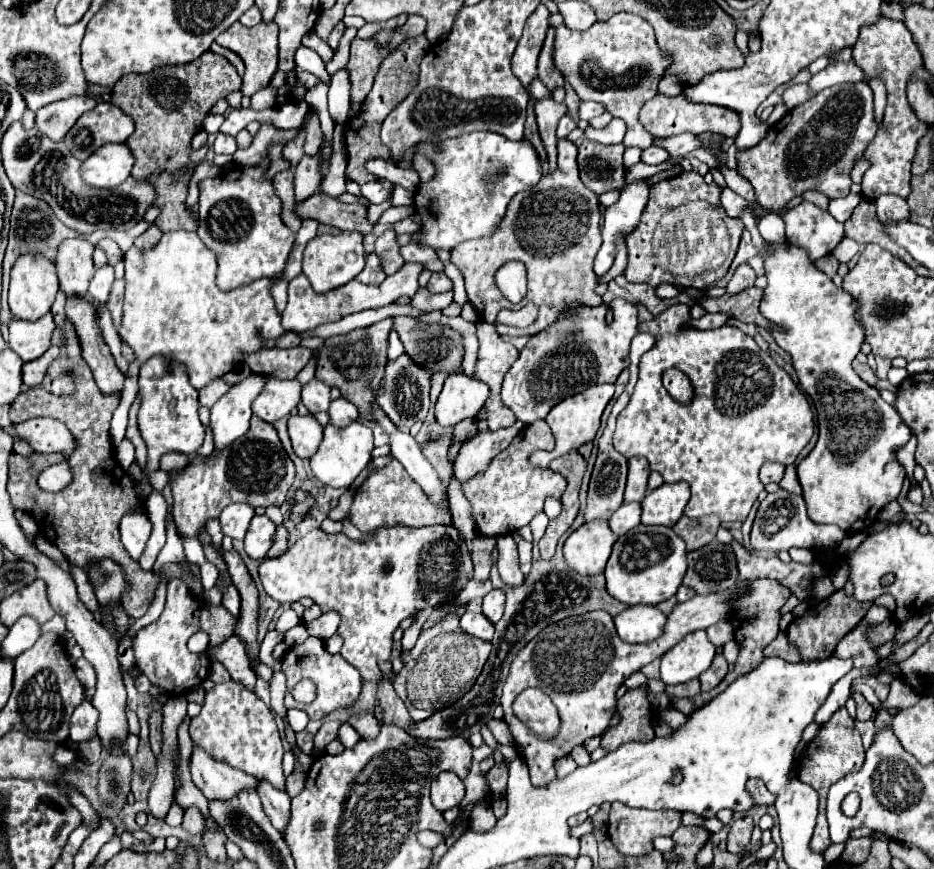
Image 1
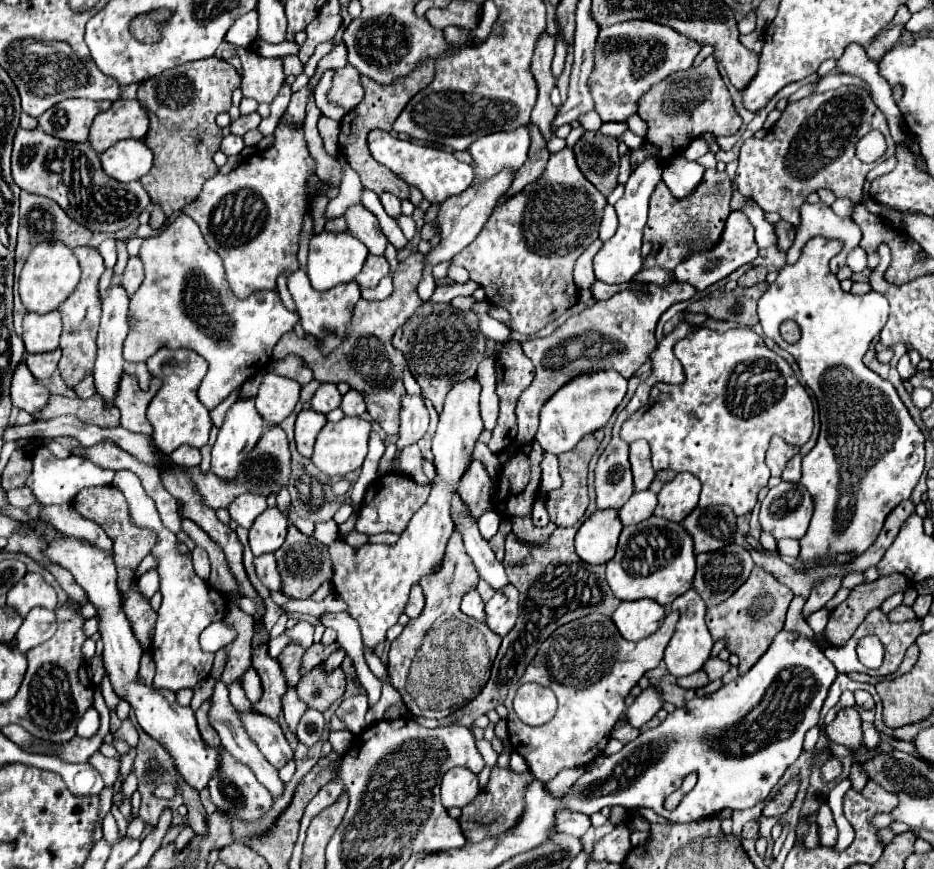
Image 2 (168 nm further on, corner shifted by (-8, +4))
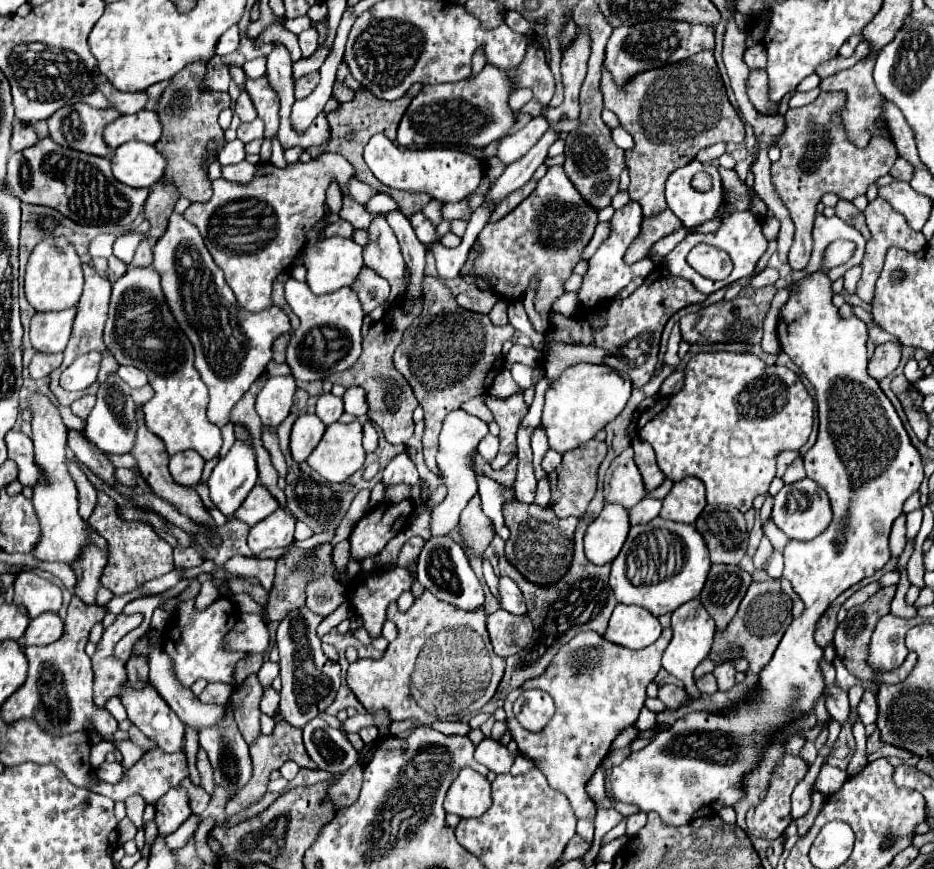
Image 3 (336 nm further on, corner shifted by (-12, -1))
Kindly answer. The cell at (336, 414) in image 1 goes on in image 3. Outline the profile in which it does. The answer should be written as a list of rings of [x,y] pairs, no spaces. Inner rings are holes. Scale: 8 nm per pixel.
[[[349,387],[343,395],[345,401],[345,411],[355,415],[355,417],[363,417],[367,415],[367,399],[365,399],[365,391],[363,387]]]

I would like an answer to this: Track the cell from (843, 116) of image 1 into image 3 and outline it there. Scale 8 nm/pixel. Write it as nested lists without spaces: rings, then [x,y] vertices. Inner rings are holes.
[[[821,93],[813,103],[785,113],[787,127],[779,137],[781,159],[771,165],[771,179],[795,223],[795,239],[789,251],[789,265],[793,271],[801,271],[805,263],[809,263],[811,229],[815,207],[821,197],[825,193],[835,193],[839,199],[853,201],[857,195],[863,195],[871,183],[887,175],[897,159],[897,149],[891,139],[873,137],[865,149],[845,139],[845,129],[837,119],[837,111],[843,103],[845,95]]]

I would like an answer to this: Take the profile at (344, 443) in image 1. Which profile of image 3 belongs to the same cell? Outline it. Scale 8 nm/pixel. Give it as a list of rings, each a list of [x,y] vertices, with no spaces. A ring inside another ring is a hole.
[[[359,421],[349,425],[327,425],[323,439],[307,457],[309,467],[313,467],[323,479],[329,479],[329,483],[341,483],[351,477],[365,463],[361,429]]]

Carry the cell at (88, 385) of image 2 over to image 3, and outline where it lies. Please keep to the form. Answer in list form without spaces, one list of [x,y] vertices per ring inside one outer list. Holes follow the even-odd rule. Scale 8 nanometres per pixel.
[[[85,395],[85,397],[77,399],[77,401],[71,405],[71,413],[77,415],[77,417],[81,417],[81,419],[87,419],[89,411],[93,409],[93,405],[95,405],[95,397],[93,397],[93,395]]]

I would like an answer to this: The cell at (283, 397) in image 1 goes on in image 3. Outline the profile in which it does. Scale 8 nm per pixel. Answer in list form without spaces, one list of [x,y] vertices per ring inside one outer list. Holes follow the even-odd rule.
[[[293,375],[267,379],[265,387],[257,397],[257,413],[261,417],[261,423],[277,427],[289,415],[295,391],[297,381],[293,379]]]

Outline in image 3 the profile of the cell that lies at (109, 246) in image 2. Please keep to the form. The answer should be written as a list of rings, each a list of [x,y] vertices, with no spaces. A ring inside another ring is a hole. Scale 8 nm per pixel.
[[[97,235],[89,243],[89,255],[109,259],[113,255],[113,243],[115,243],[115,235]]]

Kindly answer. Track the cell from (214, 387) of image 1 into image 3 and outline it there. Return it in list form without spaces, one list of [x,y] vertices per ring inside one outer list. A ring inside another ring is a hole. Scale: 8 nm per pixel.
[[[227,423],[223,429],[221,429],[222,437],[223,437],[223,445],[221,447],[221,453],[219,453],[219,457],[223,458],[223,455],[227,455],[227,451],[233,447],[233,443],[235,443],[235,435],[233,435],[233,425],[231,423]]]

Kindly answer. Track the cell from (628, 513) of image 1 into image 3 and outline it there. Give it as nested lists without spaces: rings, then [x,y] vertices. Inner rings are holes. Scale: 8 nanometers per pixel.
[[[645,497],[641,499],[633,509],[629,509],[629,519],[631,525],[639,525],[639,523],[649,523],[651,519],[655,519],[661,511],[661,501],[659,499],[651,499]]]

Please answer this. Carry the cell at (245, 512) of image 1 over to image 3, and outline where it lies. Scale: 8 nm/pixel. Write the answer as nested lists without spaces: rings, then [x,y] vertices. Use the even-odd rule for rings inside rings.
[[[257,483],[243,501],[243,505],[237,509],[235,517],[245,521],[247,525],[255,525],[265,517],[269,517],[277,507],[279,507],[277,499],[261,483]]]

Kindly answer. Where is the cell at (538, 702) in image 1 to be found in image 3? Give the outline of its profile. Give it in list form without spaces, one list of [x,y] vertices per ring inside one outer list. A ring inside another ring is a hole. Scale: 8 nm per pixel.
[[[529,689],[519,695],[513,705],[517,721],[529,731],[541,731],[555,713],[555,705],[549,693],[541,689]]]

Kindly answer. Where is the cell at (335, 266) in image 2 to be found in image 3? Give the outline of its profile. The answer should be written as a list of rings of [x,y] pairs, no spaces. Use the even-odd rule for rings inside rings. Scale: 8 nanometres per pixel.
[[[323,237],[315,245],[305,247],[303,265],[307,269],[307,285],[315,295],[333,293],[341,287],[349,287],[357,279],[359,269],[363,267],[363,249],[357,243],[353,243],[353,239],[345,239],[345,237],[325,239]]]

